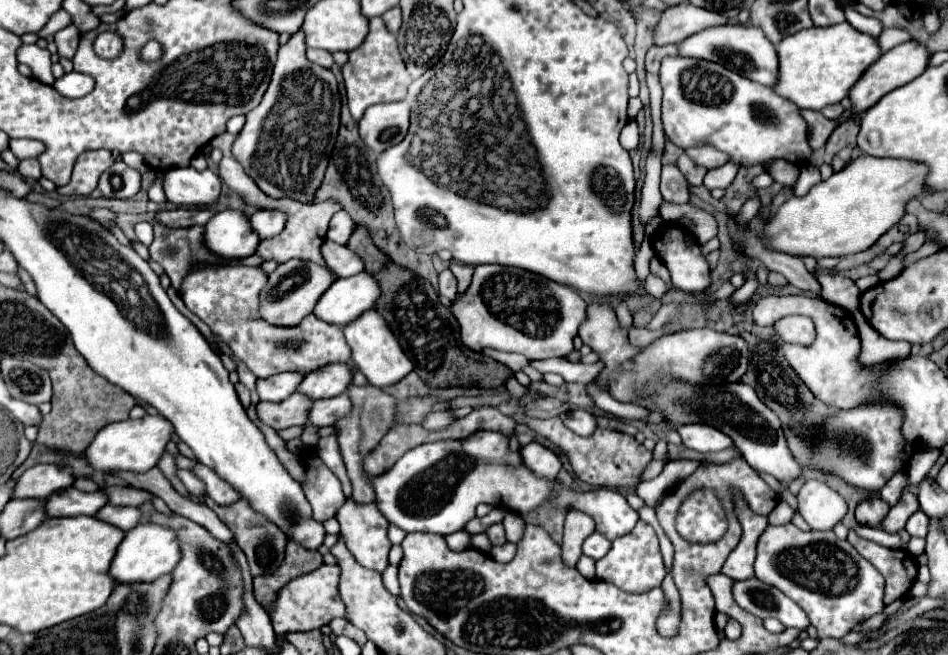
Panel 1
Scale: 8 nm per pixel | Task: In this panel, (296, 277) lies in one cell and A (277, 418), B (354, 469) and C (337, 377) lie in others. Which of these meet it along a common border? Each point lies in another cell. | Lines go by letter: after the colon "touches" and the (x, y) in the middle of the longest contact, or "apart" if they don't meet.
A: apart
B: apart
C: apart

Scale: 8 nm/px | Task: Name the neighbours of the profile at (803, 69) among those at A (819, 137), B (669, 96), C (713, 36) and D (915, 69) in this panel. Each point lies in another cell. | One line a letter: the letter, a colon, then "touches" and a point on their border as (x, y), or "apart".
A: touches (810, 109)
B: touches (786, 98)
C: touches (777, 65)
D: touches (862, 73)

